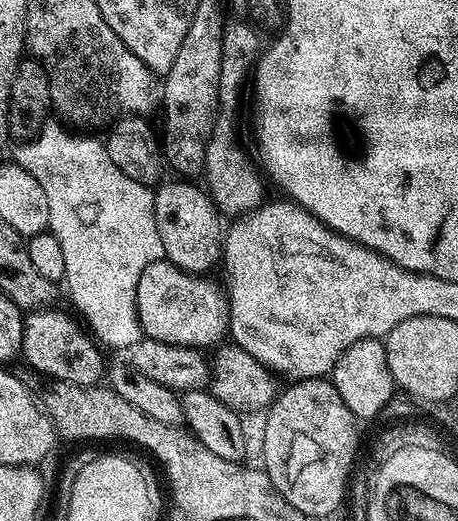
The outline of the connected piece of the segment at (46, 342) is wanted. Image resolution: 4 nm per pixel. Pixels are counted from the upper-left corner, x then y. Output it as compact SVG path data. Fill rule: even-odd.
M55 308L39 309L25 318L21 356L26 357L27 363L36 372L43 373L43 378L77 385L99 384L104 377L103 350L96 344L95 338L73 316L70 318L58 312Z

